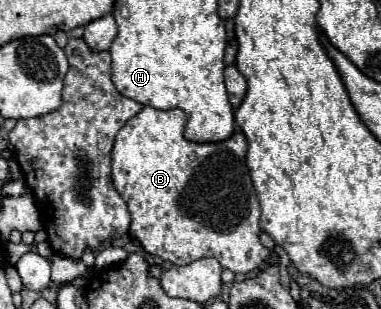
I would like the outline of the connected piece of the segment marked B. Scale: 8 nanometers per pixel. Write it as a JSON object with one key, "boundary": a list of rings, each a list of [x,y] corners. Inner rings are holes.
{"boundary":[[[143,106],[143,110],[129,122],[125,122],[125,126],[115,136],[111,152],[111,180],[131,212],[129,234],[141,242],[147,254],[159,256],[165,262],[185,266],[199,258],[211,256],[217,258],[223,268],[229,268],[235,274],[247,274],[259,268],[269,256],[269,250],[259,242],[261,210],[249,170],[245,166],[247,140],[237,130],[223,142],[195,144],[185,140],[183,136],[185,122],[187,114],[179,108],[157,110],[151,106]]]}

